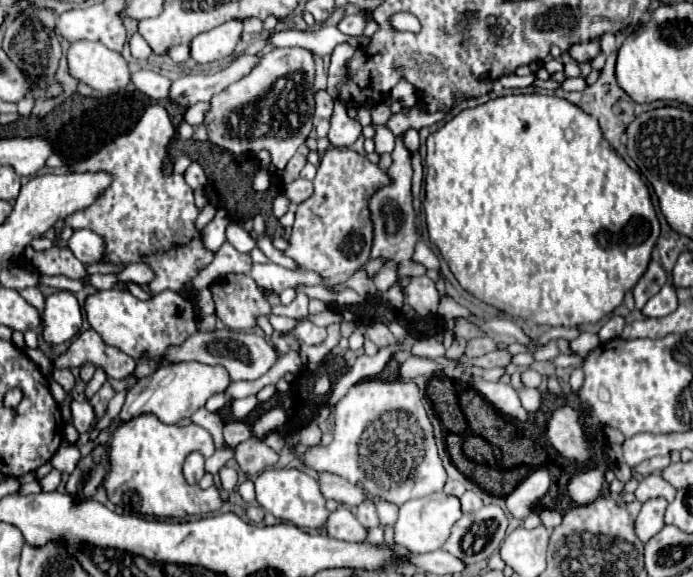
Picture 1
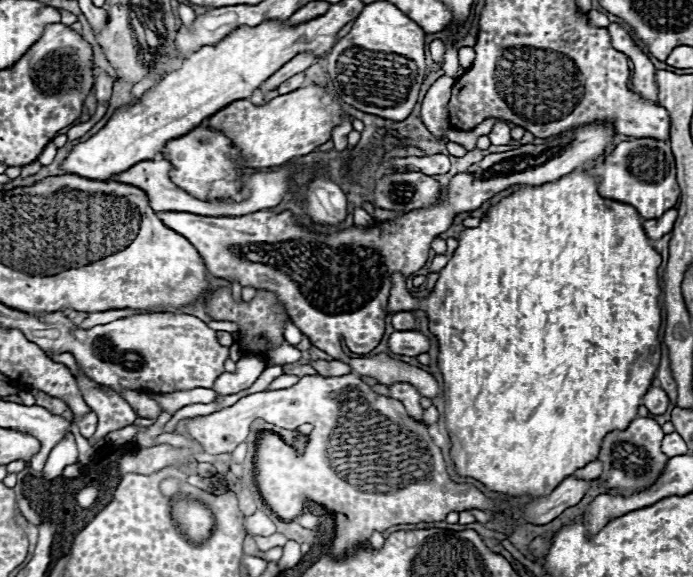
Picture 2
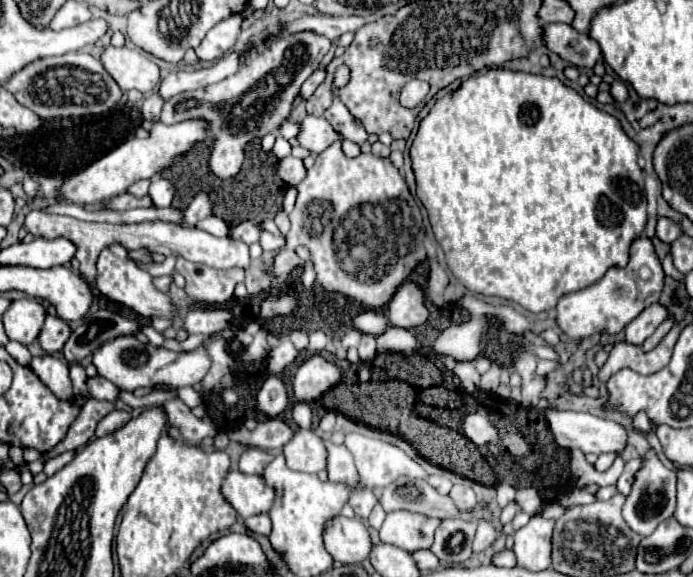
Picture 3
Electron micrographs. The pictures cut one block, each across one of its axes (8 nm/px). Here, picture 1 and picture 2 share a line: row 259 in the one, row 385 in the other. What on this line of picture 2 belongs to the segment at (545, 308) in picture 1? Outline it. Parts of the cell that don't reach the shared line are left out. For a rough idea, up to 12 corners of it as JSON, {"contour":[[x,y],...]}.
{"contour":[[576,170],[426,298],[458,476],[548,496],[638,414],[660,254]]}

